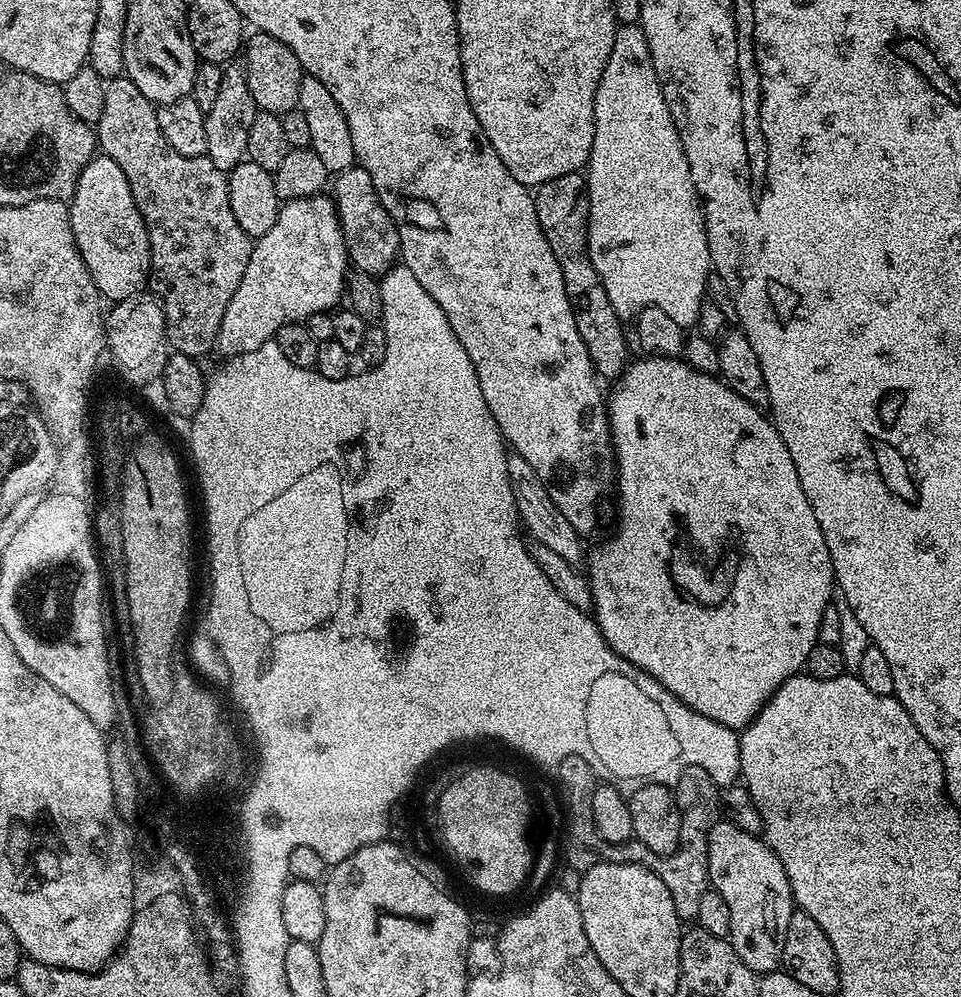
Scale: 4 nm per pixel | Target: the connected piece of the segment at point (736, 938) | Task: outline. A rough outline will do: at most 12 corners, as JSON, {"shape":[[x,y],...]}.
{"shape":[[726,818],[707,829],[708,878],[728,936],[777,971],[794,911],[782,862]]}

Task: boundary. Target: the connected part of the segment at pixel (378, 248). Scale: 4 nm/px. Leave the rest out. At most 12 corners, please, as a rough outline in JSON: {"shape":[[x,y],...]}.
{"shape":[[353,166],[334,180],[351,267],[383,278],[400,230],[374,178]]}

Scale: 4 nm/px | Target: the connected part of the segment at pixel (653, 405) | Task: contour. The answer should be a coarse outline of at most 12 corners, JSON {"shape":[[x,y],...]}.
{"shape":[[633,359],[606,400],[621,660],[733,730],[803,669],[830,550],[775,424]]}

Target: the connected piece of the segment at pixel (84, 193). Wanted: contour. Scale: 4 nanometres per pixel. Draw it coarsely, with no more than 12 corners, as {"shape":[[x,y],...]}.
{"shape":[[114,158],[80,171],[68,220],[105,301],[145,291],[148,231]]}

